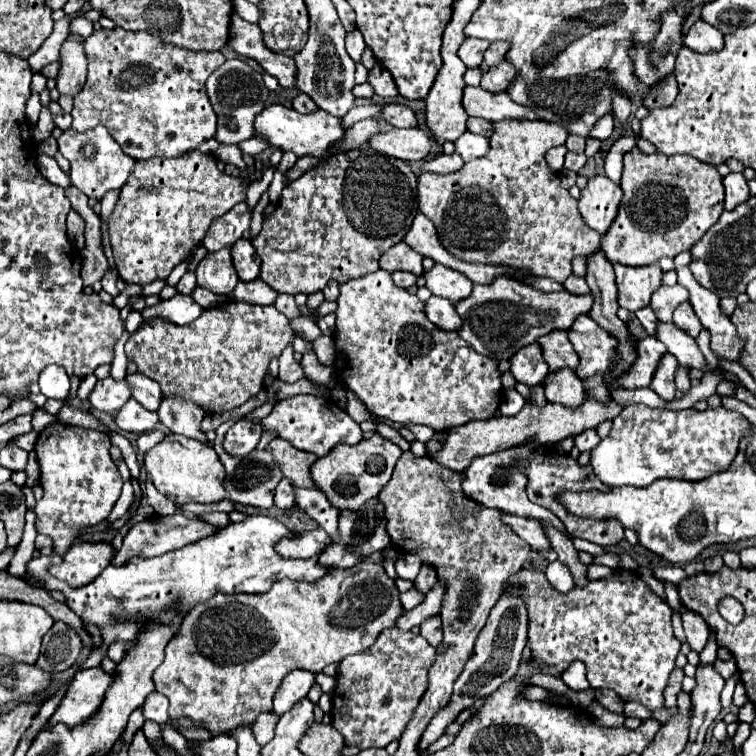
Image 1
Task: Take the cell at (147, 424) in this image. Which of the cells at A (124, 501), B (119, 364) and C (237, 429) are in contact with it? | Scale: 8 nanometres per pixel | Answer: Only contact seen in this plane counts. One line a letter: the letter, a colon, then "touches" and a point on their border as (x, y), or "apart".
A: apart
B: apart
C: apart

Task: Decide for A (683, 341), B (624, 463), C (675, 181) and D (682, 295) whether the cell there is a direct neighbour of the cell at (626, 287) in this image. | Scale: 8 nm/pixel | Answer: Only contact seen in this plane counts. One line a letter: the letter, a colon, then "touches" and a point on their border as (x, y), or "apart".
A: apart
B: apart
C: touches (635, 266)
D: touches (652, 295)

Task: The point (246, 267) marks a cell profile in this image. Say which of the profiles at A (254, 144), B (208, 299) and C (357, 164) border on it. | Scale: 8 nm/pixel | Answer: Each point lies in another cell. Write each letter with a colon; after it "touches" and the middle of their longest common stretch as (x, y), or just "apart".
A: apart
B: apart
C: touches (259, 257)

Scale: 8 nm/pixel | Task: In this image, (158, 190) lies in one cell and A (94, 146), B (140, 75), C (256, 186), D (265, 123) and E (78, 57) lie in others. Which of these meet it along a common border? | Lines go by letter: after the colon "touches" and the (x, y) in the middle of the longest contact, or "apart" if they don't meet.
A: touches (129, 175)
B: touches (167, 157)
C: touches (245, 191)
D: apart
E: apart

